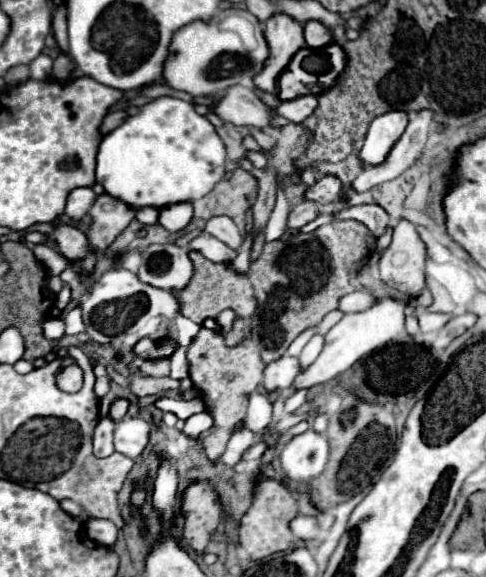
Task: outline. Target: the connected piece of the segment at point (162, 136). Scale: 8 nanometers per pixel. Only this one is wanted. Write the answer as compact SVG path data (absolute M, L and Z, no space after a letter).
M163 96L163 98L153 100L151 104L145 104L139 114L129 116L119 128L115 128L113 132L109 132L109 134L103 138L99 150L101 150L101 154L97 154L97 182L103 184L103 188L105 188L107 194L111 194L113 198L125 202L127 206L131 206L131 208L135 208L135 210L137 210L137 208L145 208L145 206L165 208L165 206L177 204L177 202L195 202L195 200L203 198L205 194L209 194L209 192L215 188L215 184L225 176L225 148L223 148L223 142L219 140L219 134L215 132L215 126L213 126L207 118L203 118L201 114L197 114L195 108L193 108L193 104L183 102L183 100L177 100L177 98L169 98L169 96Z

